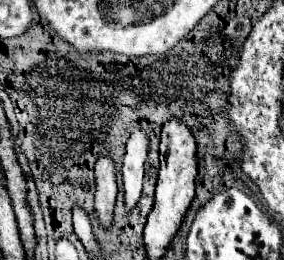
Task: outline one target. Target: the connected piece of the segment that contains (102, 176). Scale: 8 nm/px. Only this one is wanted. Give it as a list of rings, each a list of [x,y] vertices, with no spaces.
[[[100,157],[96,163],[96,197],[94,211],[104,229],[112,223],[112,211],[116,203],[116,165],[110,157]]]

